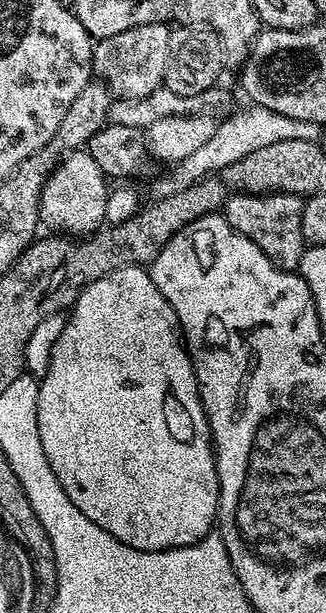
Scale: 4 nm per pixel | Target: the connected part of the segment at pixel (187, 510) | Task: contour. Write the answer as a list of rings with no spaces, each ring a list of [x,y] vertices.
[[[130,265],[109,271],[109,275],[89,283],[79,293],[79,298],[67,313],[64,331],[52,349],[49,369],[39,381],[37,427],[41,435],[41,447],[45,447],[45,455],[49,459],[49,467],[53,467],[53,475],[57,475],[65,495],[73,499],[73,507],[77,507],[81,515],[93,519],[97,527],[109,531],[109,535],[121,543],[141,551],[180,549],[204,541],[208,533],[216,528],[219,515],[219,476],[211,443],[211,429],[207,425],[207,416],[199,398],[195,368],[191,366],[191,357],[186,351],[177,315],[173,307],[169,307],[169,299],[157,291],[157,283],[153,283],[150,272],[144,266]]]

